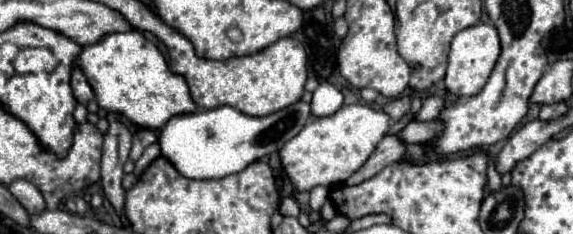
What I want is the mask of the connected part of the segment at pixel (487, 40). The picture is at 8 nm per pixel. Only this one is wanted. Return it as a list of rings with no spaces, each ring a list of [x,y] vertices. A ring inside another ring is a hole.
[[[478,23],[472,25],[464,31],[460,31],[450,47],[450,55],[448,55],[448,69],[446,69],[446,89],[458,97],[472,97],[478,95],[482,91],[482,87],[486,85],[496,59],[500,55],[500,39],[498,39],[498,31],[494,25],[488,23]]]

